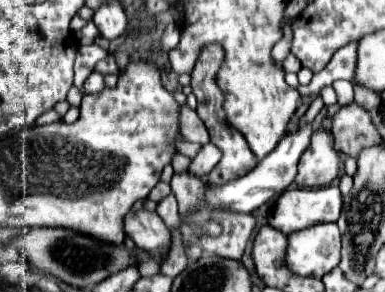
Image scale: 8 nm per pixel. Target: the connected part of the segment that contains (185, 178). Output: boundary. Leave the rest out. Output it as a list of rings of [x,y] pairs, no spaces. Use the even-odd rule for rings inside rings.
[[[189,170],[175,172],[175,176],[171,178],[171,190],[179,202],[179,214],[185,214],[185,210],[189,210],[193,202],[197,202],[197,190],[201,190],[201,186],[203,182],[191,176]]]

